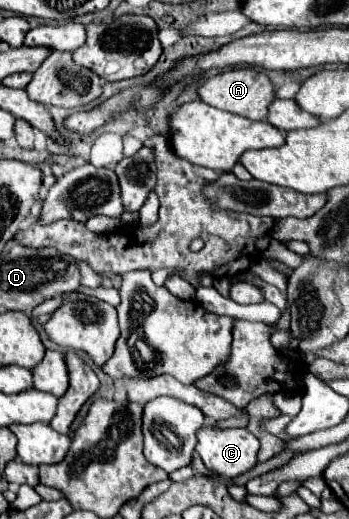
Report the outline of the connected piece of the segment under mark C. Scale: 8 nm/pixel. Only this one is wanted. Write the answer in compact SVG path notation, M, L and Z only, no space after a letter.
M204 425L196 433L196 451L208 469L224 477L238 477L256 465L258 439L248 429L218 429Z

